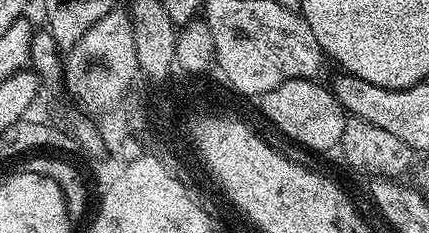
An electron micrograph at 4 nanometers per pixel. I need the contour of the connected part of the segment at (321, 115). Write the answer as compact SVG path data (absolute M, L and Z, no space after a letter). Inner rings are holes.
M287 79L267 95L262 96L263 111L267 119L283 135L296 139L311 151L327 151L340 146L345 112L322 82L314 79Z

